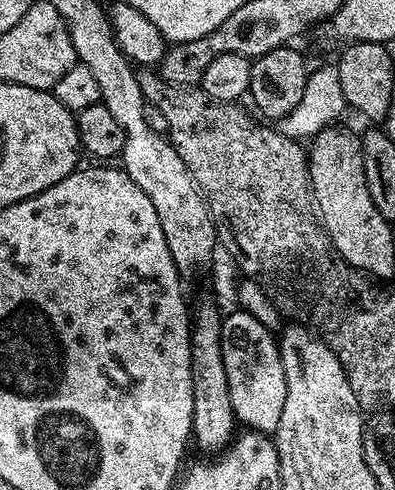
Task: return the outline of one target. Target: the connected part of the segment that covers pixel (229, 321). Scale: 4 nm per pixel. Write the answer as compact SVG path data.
M234 309L222 321L222 352L235 420L251 431L273 433L284 414L284 397L288 397L288 385L284 381L284 365L280 361L275 332L246 311Z

